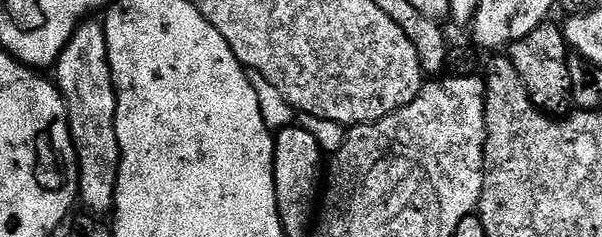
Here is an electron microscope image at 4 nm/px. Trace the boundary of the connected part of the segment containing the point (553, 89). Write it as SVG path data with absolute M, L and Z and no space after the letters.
M546 20L534 28L527 36L508 47L507 56L515 64L515 72L519 72L522 84L527 88L533 105L542 112L554 112L570 105L571 72L569 71L570 47L560 25L552 26Z

